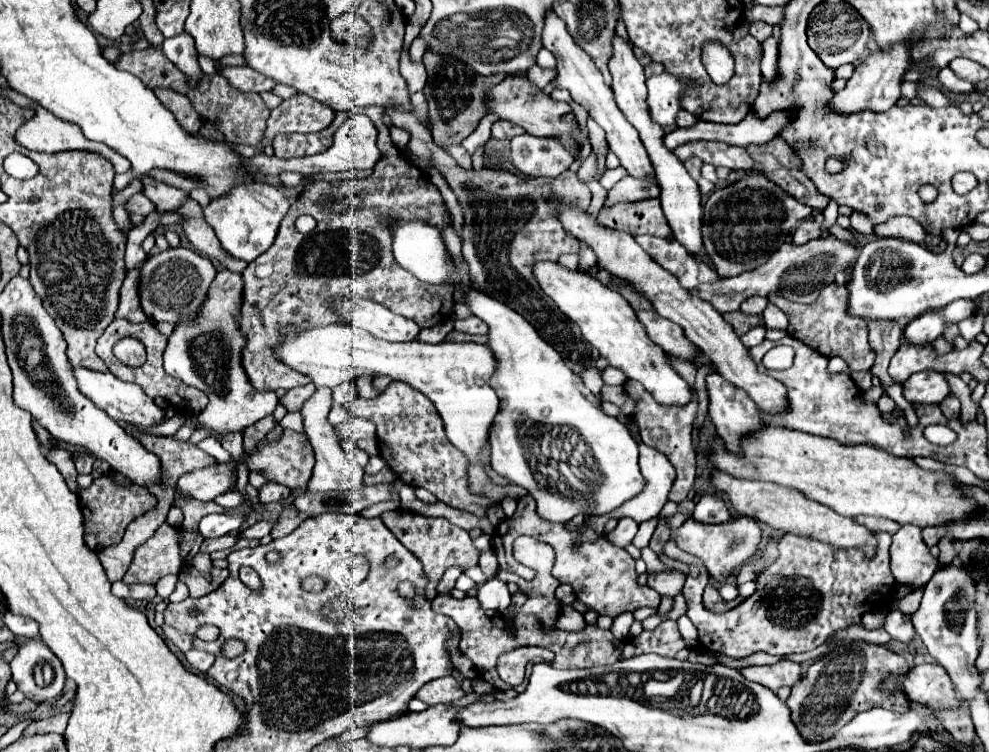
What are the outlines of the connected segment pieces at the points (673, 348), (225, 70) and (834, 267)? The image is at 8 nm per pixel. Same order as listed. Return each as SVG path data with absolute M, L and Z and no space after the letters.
M639 309L635 311L635 315L647 329L649 339L653 339L661 349L665 349L665 353L671 353L679 359L691 359L691 361L695 359L697 347L683 335L683 329L677 327L673 321L659 317L651 309L649 311Z
M219 67L219 75L223 75L235 89L241 91L253 91L253 93L263 93L271 91L275 87L269 77L261 77L261 73L249 69L249 67Z
M833 235L813 239L805 245L785 243L761 267L757 267L753 271L747 271L747 273L741 273L737 277L717 279L713 283L703 283L701 287L693 289L691 293L697 295L699 299L709 301L719 313L737 311L739 305L747 297L753 297L753 295L765 295L767 297L771 293L779 293L785 299L795 301L795 303L813 303L819 297L821 289L831 285L835 281L835 275L845 271L851 265L851 261L855 261L855 259L857 259L855 245L849 243L849 241L839 241Z

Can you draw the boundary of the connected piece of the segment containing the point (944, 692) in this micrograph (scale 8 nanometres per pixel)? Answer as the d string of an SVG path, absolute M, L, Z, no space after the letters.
M937 663L915 665L903 675L891 673L883 681L885 693L903 693L909 701L925 703L931 707L957 707L959 699L955 695L955 687L945 673L945 669Z

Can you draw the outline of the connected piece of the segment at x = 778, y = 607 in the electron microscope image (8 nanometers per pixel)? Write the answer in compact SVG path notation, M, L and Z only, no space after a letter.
M873 531L873 537L877 539L877 553L867 561L863 549L837 549L813 537L785 533L779 559L755 579L757 591L723 615L713 615L703 607L702 588L709 581L705 567L688 565L683 595L689 619L699 633L695 651L721 653L733 659L743 659L757 651L769 655L805 653L825 643L837 631L859 623L879 593L883 593L883 609L887 611L895 587L889 571L891 535Z

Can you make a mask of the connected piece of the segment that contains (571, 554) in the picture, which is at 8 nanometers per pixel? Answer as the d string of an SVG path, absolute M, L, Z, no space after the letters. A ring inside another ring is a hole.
M529 495L521 497L521 535L531 535L537 541L551 543L551 547L555 549L555 555L557 555L551 575L559 583L569 583L575 591L577 601L595 609L599 615L609 615L609 617L615 617L625 611L637 611L641 607L657 609L661 595L655 589L651 589L649 585L637 583L635 559L625 549L609 545L609 541L603 539L603 535L597 535L589 529L579 537L581 529L583 529L583 525L579 525L579 529L575 533L571 533L565 529L563 523L549 523L549 521L539 519L535 513L533 497L529 497ZM577 539L581 541L581 547L575 551L573 543Z

